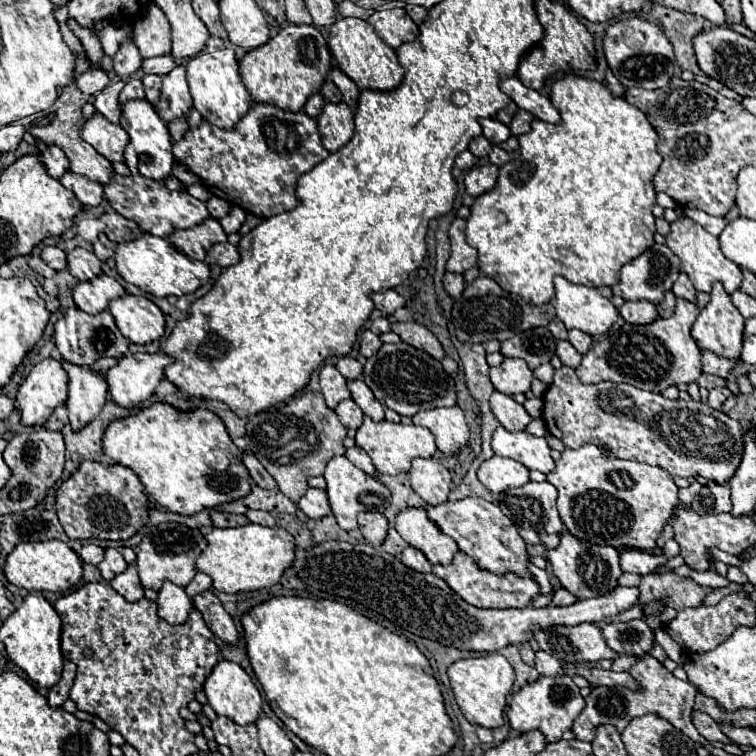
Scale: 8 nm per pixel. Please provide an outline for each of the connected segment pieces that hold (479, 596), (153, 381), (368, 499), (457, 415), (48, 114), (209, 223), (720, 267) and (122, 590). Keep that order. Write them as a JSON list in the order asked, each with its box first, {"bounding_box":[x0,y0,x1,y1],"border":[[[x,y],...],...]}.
[{"bounding_box":[432,551,540,609],"border":[[[458,551],[452,559],[452,563],[448,567],[444,565],[432,565],[432,573],[438,575],[440,579],[444,579],[448,583],[448,587],[458,593],[466,603],[474,605],[474,607],[482,607],[482,609],[520,609],[520,607],[528,607],[532,603],[532,599],[540,593],[538,583],[534,577],[516,577],[514,573],[508,575],[494,575],[490,571],[480,569],[466,553]]]},{"bounding_box":[104,353,174,407],"border":[[[134,353],[122,357],[104,375],[110,399],[120,407],[136,407],[152,397],[158,383],[164,379],[164,367],[174,359],[164,353]]]},{"bounding_box":[324,457,390,531],"border":[[[332,457],[326,463],[324,479],[328,483],[326,493],[328,493],[328,501],[330,501],[332,513],[334,513],[336,521],[338,521],[340,529],[344,529],[344,531],[358,529],[356,515],[360,511],[384,511],[390,505],[390,491],[388,491],[388,487],[384,487],[376,477],[366,475],[362,469],[352,465],[346,457]]]},{"bounding_box":[412,405,468,457],"border":[[[458,405],[448,409],[420,411],[412,417],[412,423],[430,429],[436,437],[436,447],[448,457],[460,453],[468,443],[468,425]]]},{"bounding_box":[18,83,114,185],"border":[[[70,83],[70,85],[60,93],[60,97],[56,99],[56,103],[54,103],[50,109],[40,111],[40,113],[34,113],[34,115],[30,115],[30,117],[24,117],[24,119],[20,119],[18,123],[24,125],[26,131],[28,131],[32,137],[44,141],[46,145],[58,145],[58,147],[66,153],[66,157],[70,159],[70,171],[74,171],[76,175],[84,175],[84,177],[88,177],[88,179],[94,179],[94,181],[100,183],[100,185],[106,185],[106,183],[110,183],[110,175],[114,175],[112,163],[110,163],[106,157],[102,157],[92,145],[84,143],[84,141],[80,139],[80,129],[82,129],[82,125],[84,125],[82,107],[84,107],[86,101],[88,101],[88,95],[84,95],[84,93],[76,87],[76,83]]]},{"bounding_box":[170,219,226,261],"border":[[[206,219],[196,227],[174,231],[170,235],[170,241],[176,249],[186,253],[190,259],[204,261],[206,251],[216,243],[226,243],[226,233],[222,231],[220,223],[216,219]]]},{"bounding_box":[666,217,742,295],"border":[[[678,217],[672,223],[672,231],[666,235],[666,245],[680,257],[680,271],[688,275],[688,279],[692,281],[692,285],[698,291],[710,293],[712,283],[716,283],[716,281],[720,281],[724,285],[724,289],[726,289],[728,295],[732,295],[740,287],[740,283],[742,283],[742,271],[730,259],[726,259],[722,255],[718,237],[710,235],[702,225],[698,225],[690,217]]]},{"bounding_box":[110,565,144,601],"border":[[[128,565],[128,569],[120,575],[116,575],[110,585],[126,599],[126,601],[140,601],[144,597],[144,589],[140,585],[140,579],[138,579],[138,569],[136,565]]]}]

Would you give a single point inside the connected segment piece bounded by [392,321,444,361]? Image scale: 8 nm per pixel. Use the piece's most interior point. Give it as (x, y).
(414, 334)

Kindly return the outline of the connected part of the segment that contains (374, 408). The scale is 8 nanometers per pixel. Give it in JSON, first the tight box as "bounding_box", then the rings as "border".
{"bounding_box":[348,379,384,421],"border":[[[360,379],[348,381],[348,389],[352,393],[352,399],[356,401],[356,405],[364,411],[364,415],[368,415],[374,421],[382,421],[384,419],[384,407],[376,401],[376,397],[372,395],[372,391],[368,389],[368,385]]]}

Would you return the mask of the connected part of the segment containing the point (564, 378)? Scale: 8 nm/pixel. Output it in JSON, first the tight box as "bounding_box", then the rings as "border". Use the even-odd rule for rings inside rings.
{"bounding_box":[542,367,744,485],"border":[[[570,367],[556,369],[554,381],[546,389],[542,401],[544,401],[542,419],[546,423],[548,433],[558,437],[568,449],[578,449],[586,443],[592,443],[592,445],[604,447],[612,457],[656,465],[666,469],[670,475],[680,475],[686,479],[702,475],[704,479],[714,481],[718,485],[726,485],[734,477],[738,463],[742,461],[744,439],[742,439],[740,423],[736,419],[730,419],[722,411],[706,407],[706,403],[702,401],[700,403],[692,399],[670,401],[660,393],[642,391],[628,383],[602,381],[594,385],[584,385],[578,381],[576,371]]]}

